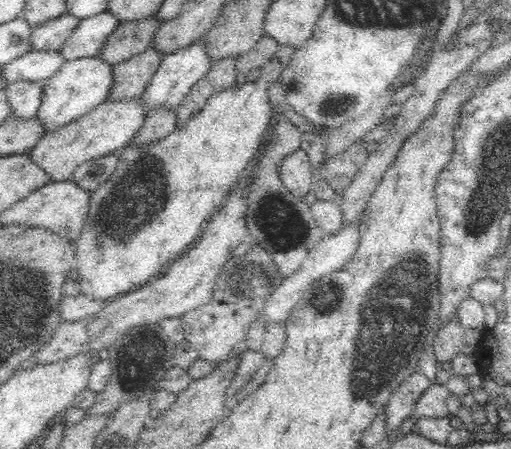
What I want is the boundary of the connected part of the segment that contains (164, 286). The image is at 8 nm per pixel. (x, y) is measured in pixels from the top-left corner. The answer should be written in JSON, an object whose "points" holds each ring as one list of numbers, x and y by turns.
{"points":[[232,189,225,203,207,220,190,247,155,278,132,291,114,295,99,312,76,321,65,320,56,331,54,339,34,355,33,363,59,360,88,350,104,354,112,342,125,335,132,327,158,325,168,317,181,318,185,312,209,303,226,263,237,254,239,245,249,240,241,204,242,192,243,189]]}

